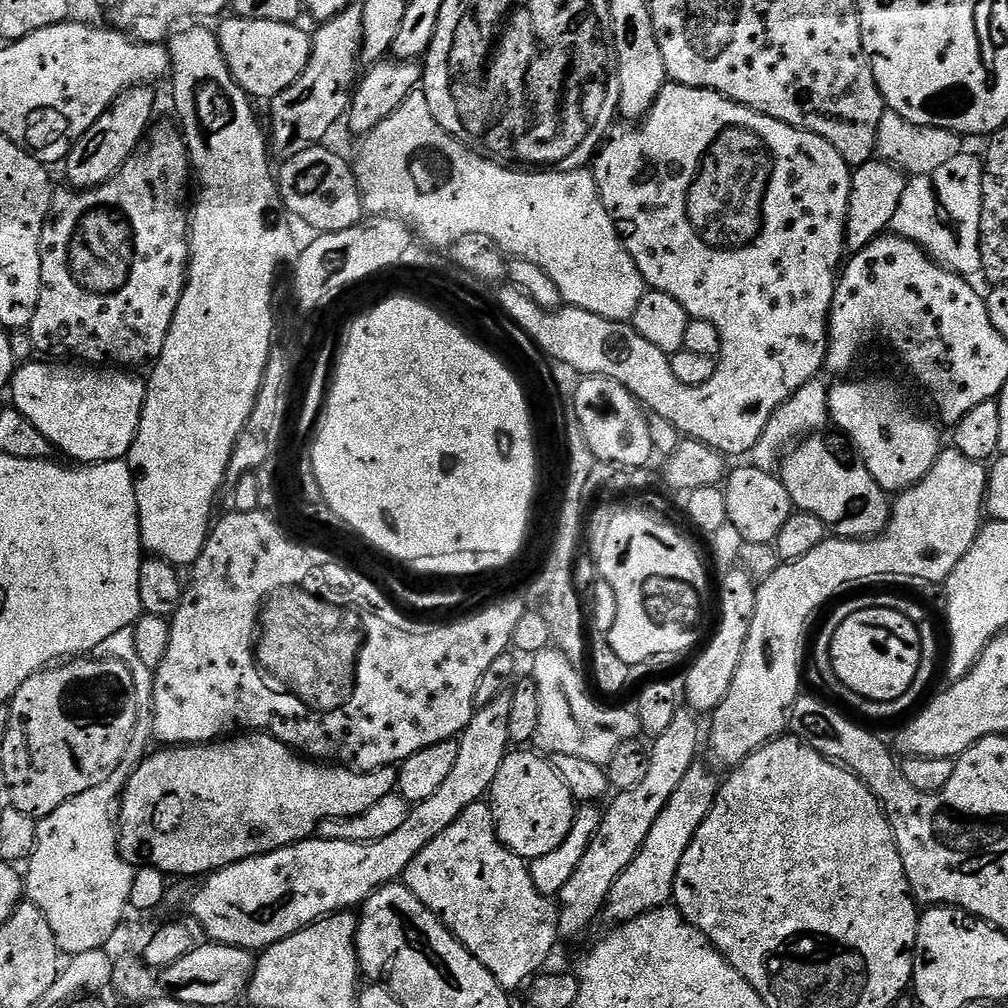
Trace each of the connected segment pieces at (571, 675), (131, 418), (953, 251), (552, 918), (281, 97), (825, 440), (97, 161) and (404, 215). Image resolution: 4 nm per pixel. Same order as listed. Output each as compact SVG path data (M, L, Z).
M549 646L531 657L531 679L538 686L538 730L535 747L549 757L554 754L570 754L570 758L586 758L601 766L628 740L641 735L640 723L635 711L611 712L592 701L584 685L581 670L575 669L566 654L556 646Z
M68 362L36 363L21 363L10 381L11 403L18 411L46 437L57 453L65 452L70 459L80 460L72 462L87 466L103 464L105 460L124 460L142 418L145 381L127 371L105 370L100 366L73 366Z
M962 150L950 162L938 166L930 174L914 176L908 180L906 190L902 194L902 202L898 202L898 210L892 219L891 231L904 240L914 242L924 249L941 268L949 268L959 276L972 278L982 269L980 253L980 219L982 218L982 174L984 165L979 155L971 156L968 150Z
M487 803L471 804L462 810L459 818L446 826L446 830L442 830L442 834L438 834L438 838L434 838L434 842L410 862L402 883L460 939L462 946L466 946L486 970L490 970L490 974L494 974L505 990L513 990L519 984L527 985L551 958L556 940L561 939L557 905L536 889L524 857L516 856L504 847L496 833L496 819Z
M353 2L349 8L342 10L334 18L323 21L319 25L317 32L311 33L312 53L310 62L306 62L306 70L296 81L286 90L282 90L278 95L272 97L270 107L272 107L272 132L270 128L270 144L273 149L291 149L295 140L304 146L313 142L320 142L324 135L343 121L348 114L348 108L352 105L352 93L358 87L358 57L362 46L362 8L363 3Z
M816 431L801 439L783 457L778 468L779 478L786 486L786 494L790 494L793 509L814 514L814 518L823 522L825 529L832 531L833 528L837 537L870 540L879 536L888 525L889 493L874 482L870 470L866 470L849 441L830 431Z
M133 86L126 88L124 93L114 101L82 134L77 144L72 145L68 151L66 167L68 167L68 180L73 189L96 188L105 184L122 165L141 147L142 141L149 135L153 127L152 115L156 112L156 92L152 86Z
M423 90L411 92L402 102L402 106L398 106L398 110L394 110L394 114L390 114L390 118L386 118L386 122L382 122L374 131L363 137L359 144L360 153L357 154L356 160L354 159L354 171L356 180L360 184L360 197L364 199L365 213L372 216L396 216L404 223L412 225L418 233L419 239L421 236L426 243L433 244L436 248L447 249L454 242L458 242L458 238L462 238L466 234L486 234L486 238L494 238L496 245L503 248L509 257L534 262L534 266L538 266L543 272L550 274L550 278L554 278L554 286L558 286L561 301L573 309L602 315L606 320L621 322L631 321L634 310L638 310L638 302L642 302L646 291L644 276L640 273L641 265L638 263L637 257L624 245L624 241L616 233L616 224L610 218L606 206L602 206L596 179L593 178L588 168L579 168L569 172L537 172L535 170L517 170L502 164L495 164L492 160L485 160L484 157L477 156L472 149L461 144L459 140L454 139L449 132L442 130L442 126L438 126L434 114L430 114L430 106L426 102L426 94Z

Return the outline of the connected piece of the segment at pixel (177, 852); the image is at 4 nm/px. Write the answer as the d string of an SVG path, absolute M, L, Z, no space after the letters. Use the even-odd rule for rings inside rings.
M236 734L231 738L224 738L211 744L164 746L159 750L161 752L154 753L155 751L153 751L151 754L145 755L128 779L128 784L124 787L118 801L118 843L120 856L128 864L156 868L159 872L172 878L188 878L184 876L204 878L222 868L229 868L232 864L242 862L244 858L254 858L262 854L270 854L274 850L282 850L286 846L297 844L299 840L309 839L326 820L350 820L353 816L366 814L366 810L370 810L370 806L375 806L378 802L382 802L382 798L393 795L398 788L398 772L395 767L379 768L373 772L357 772L347 766L333 766L328 762L313 762L311 759L301 758L288 745L267 734ZM248 836L260 844L243 850Z

